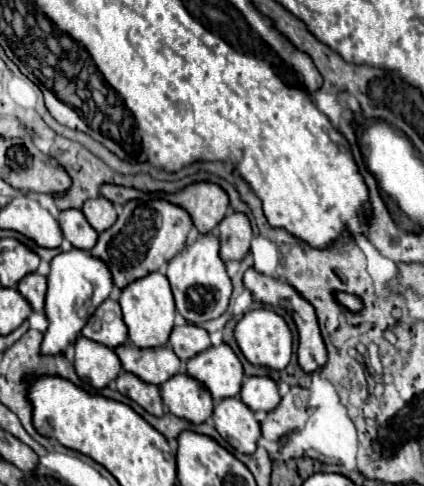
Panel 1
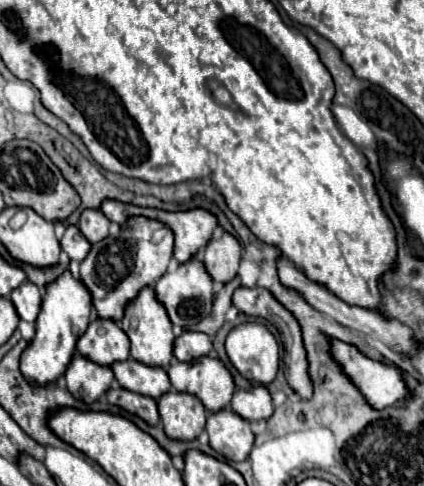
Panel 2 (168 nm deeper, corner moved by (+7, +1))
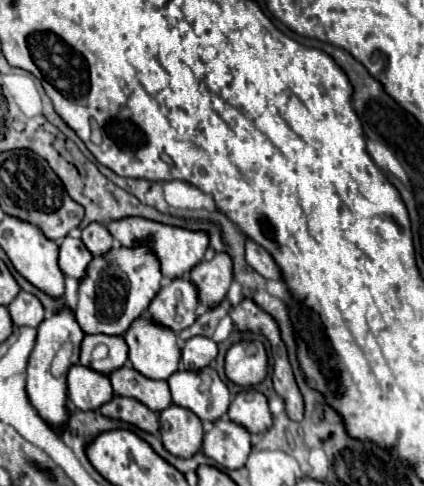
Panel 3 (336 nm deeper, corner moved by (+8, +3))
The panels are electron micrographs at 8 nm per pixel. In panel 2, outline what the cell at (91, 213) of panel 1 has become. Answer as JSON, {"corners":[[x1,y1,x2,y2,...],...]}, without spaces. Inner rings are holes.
{"corners":[[83,210,79,218,79,230,85,234,85,238,91,244,99,242,109,232,109,218,105,218,101,210]]}

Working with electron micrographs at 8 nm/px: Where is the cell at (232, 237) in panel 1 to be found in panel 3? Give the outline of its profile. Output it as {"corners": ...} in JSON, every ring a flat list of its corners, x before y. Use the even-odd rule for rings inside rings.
{"corners":[[220,252,210,262,200,262,190,272,190,280,198,290,200,304,204,304,208,308,216,308,224,300,224,296,232,284,230,256]]}

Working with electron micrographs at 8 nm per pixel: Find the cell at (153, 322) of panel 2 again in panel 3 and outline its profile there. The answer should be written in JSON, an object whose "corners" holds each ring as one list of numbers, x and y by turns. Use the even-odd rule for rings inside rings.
{"corners":[[148,316,138,318,124,334,130,348,130,364,150,380,168,380,178,370,180,348,172,330,154,324]]}

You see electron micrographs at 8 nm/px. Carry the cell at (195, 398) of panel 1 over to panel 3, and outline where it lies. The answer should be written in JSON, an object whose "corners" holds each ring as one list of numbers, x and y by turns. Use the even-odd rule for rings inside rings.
{"corners":[[172,404,160,412,160,438,164,448,178,458,192,458,202,448,202,422,190,410]]}

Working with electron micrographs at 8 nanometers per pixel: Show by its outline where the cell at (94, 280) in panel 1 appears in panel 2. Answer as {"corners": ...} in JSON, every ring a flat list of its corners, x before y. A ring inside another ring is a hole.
{"corners":[[65,270,55,282,45,286,41,310,35,320,37,334,21,354,21,372,29,382,35,382,35,384,55,382,65,372,75,352,77,338,85,332,91,320,91,308,93,308,93,300,91,300,89,288,81,280,73,278,69,270]]}

